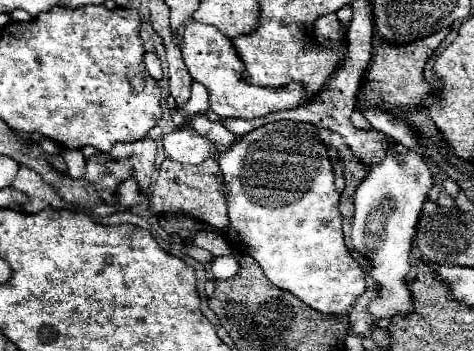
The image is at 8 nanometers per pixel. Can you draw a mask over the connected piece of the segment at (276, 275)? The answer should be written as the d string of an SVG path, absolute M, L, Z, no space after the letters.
M285 120L271 122L245 134L241 140L237 138L235 144L231 144L225 152L219 152L209 138L201 136L193 128L181 128L163 136L163 148L167 158L183 164L201 164L203 160L217 154L217 162L225 178L225 204L231 218L225 236L235 252L257 260L271 284L295 294L307 306L323 314L349 312L353 302L367 290L367 270L351 256L345 246L335 172L327 154L327 146L313 124Z

